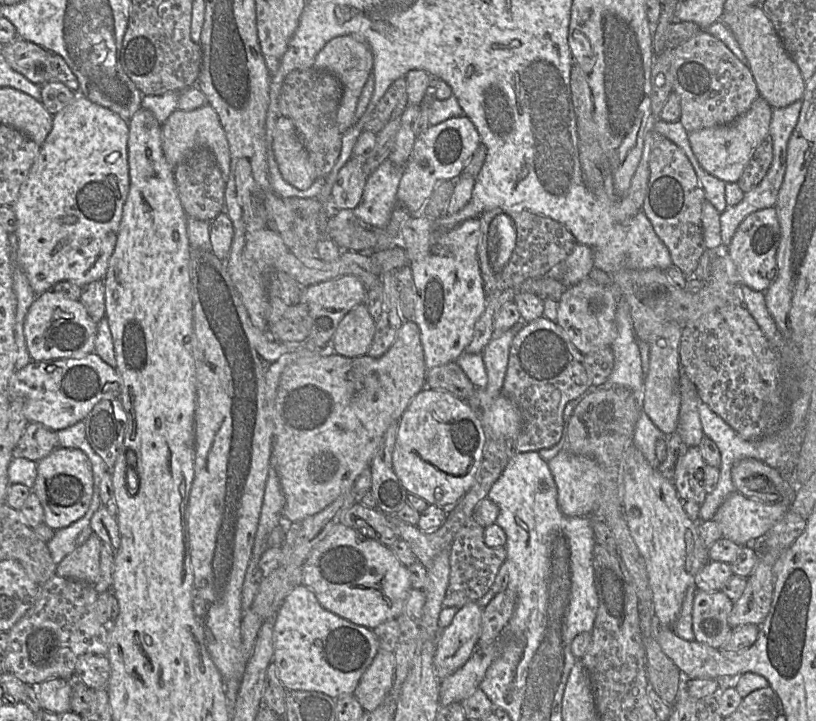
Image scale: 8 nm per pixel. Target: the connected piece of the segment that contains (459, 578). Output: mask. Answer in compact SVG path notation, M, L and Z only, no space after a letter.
M472 517L460 527L450 545L449 583L442 601L442 607L463 607L481 598L491 587L500 566L505 562L506 550L503 547L490 548L484 543L484 527Z

